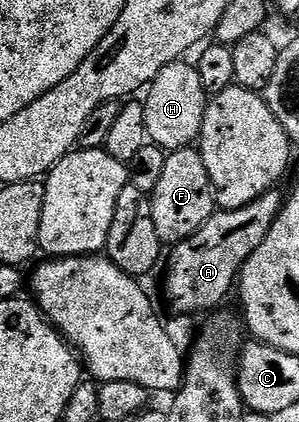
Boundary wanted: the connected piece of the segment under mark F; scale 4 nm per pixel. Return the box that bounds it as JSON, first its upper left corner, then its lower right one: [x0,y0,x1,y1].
[150,147,217,247]

